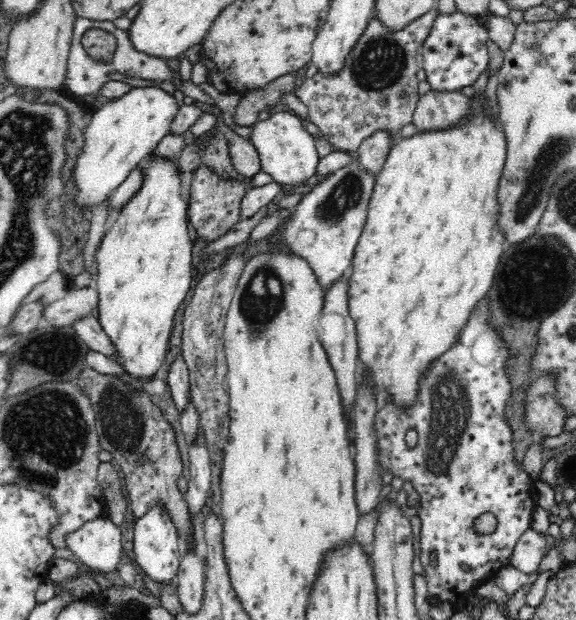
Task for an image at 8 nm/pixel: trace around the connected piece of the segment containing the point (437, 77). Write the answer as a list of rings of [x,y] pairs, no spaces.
[[[458,8],[454,12],[438,11],[421,52],[423,55],[422,68],[425,70],[430,88],[434,90],[458,91],[462,90],[465,86],[472,85],[487,68],[489,58],[486,42],[488,39],[488,29],[484,28],[481,17],[470,14],[466,15],[464,12],[460,12]]]

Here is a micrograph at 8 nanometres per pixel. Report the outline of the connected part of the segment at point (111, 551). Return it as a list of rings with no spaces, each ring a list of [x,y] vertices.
[[[108,516],[96,518],[66,536],[66,546],[92,572],[109,576],[120,562],[121,528],[109,520]]]

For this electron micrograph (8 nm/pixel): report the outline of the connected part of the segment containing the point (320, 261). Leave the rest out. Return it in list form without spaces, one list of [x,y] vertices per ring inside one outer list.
[[[359,160],[350,161],[340,170],[335,170],[332,174],[328,174],[315,187],[308,192],[300,200],[298,205],[292,210],[292,214],[288,220],[278,228],[277,234],[272,238],[276,238],[276,245],[280,246],[280,240],[284,240],[284,244],[290,246],[290,250],[302,254],[304,258],[310,260],[310,266],[314,266],[314,272],[318,274],[318,281],[328,289],[334,281],[342,278],[342,276],[350,272],[350,264],[355,256],[356,246],[362,230],[367,221],[367,210],[376,184],[377,175],[366,169]]]

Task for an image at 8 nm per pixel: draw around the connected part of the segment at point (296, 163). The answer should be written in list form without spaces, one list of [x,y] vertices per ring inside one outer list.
[[[276,112],[270,118],[250,125],[248,140],[258,153],[262,172],[270,174],[276,182],[300,186],[316,172],[320,157],[316,151],[315,140],[306,130],[304,120],[292,112]]]

